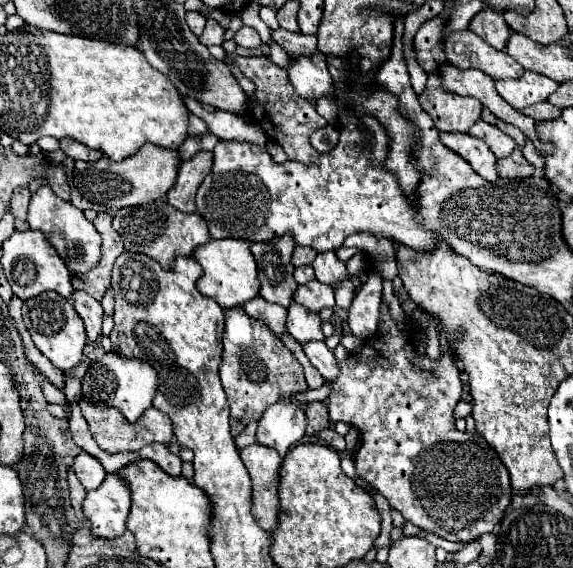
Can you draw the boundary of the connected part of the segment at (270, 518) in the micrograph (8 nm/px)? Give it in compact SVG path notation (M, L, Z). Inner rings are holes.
M260 443L240 449L240 459L252 477L252 515L264 531L272 531L278 521L278 471L282 457Z

